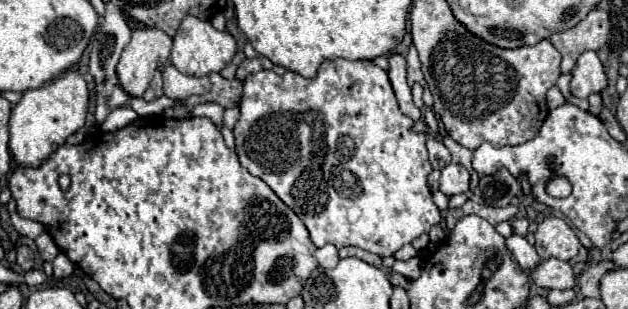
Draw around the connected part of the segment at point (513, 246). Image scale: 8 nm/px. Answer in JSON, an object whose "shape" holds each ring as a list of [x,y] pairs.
{"shape":[[[513,234],[513,236],[509,236],[509,238],[505,240],[505,244],[507,244],[509,252],[517,258],[517,262],[519,262],[519,266],[521,266],[523,270],[533,270],[533,268],[539,264],[539,256],[537,256],[535,248],[533,248],[523,236]]]}

